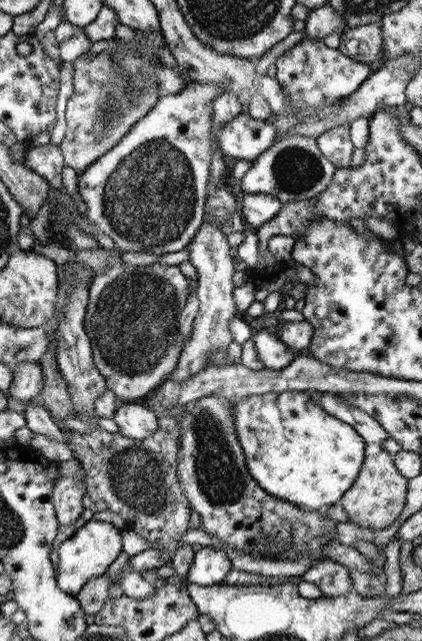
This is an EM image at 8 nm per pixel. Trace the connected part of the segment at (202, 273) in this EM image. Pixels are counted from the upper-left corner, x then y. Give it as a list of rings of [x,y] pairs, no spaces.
[[[201,223],[197,232],[186,246],[189,248],[188,261],[194,266],[197,274],[195,297],[198,298],[198,310],[191,324],[189,342],[182,346],[174,369],[169,373],[171,381],[181,381],[189,378],[207,366],[207,359],[211,353],[227,348],[232,341],[229,332],[229,319],[237,314],[232,298],[233,284],[233,248],[229,247],[225,233],[219,231],[215,223]]]

